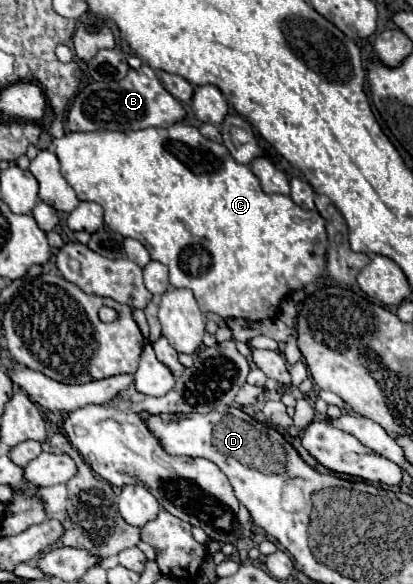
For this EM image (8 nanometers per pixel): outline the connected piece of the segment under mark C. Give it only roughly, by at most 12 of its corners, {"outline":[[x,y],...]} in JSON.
{"outline":[[196,126],[68,132],[62,176],[202,312],[324,270],[316,210]]}

